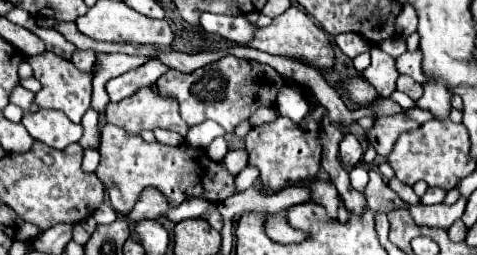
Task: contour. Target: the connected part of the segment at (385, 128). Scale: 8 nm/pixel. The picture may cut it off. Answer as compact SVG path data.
M405 111L397 113L397 115L389 115L389 117L379 117L375 119L375 127L369 133L369 139L373 141L375 149L379 155L387 157L395 145L395 141L399 139L401 133L417 129L419 123L411 121L411 117L405 115Z

